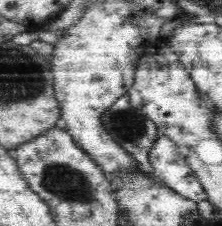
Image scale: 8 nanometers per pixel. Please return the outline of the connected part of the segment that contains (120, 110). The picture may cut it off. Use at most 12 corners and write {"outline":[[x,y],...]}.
{"outline":[[128,94],[104,122],[125,154],[154,172],[149,153],[160,136]]}

